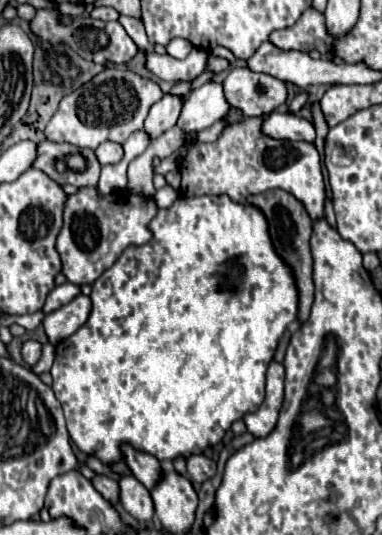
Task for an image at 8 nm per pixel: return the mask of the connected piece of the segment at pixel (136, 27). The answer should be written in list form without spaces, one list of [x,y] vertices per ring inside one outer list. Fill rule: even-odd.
[[[121,16],[119,22],[123,24],[123,28],[127,30],[127,34],[133,38],[133,42],[139,46],[141,52],[147,52],[151,50],[151,44],[147,40],[147,34],[145,34],[145,28],[143,28],[143,22],[139,18],[129,18],[129,16]]]

